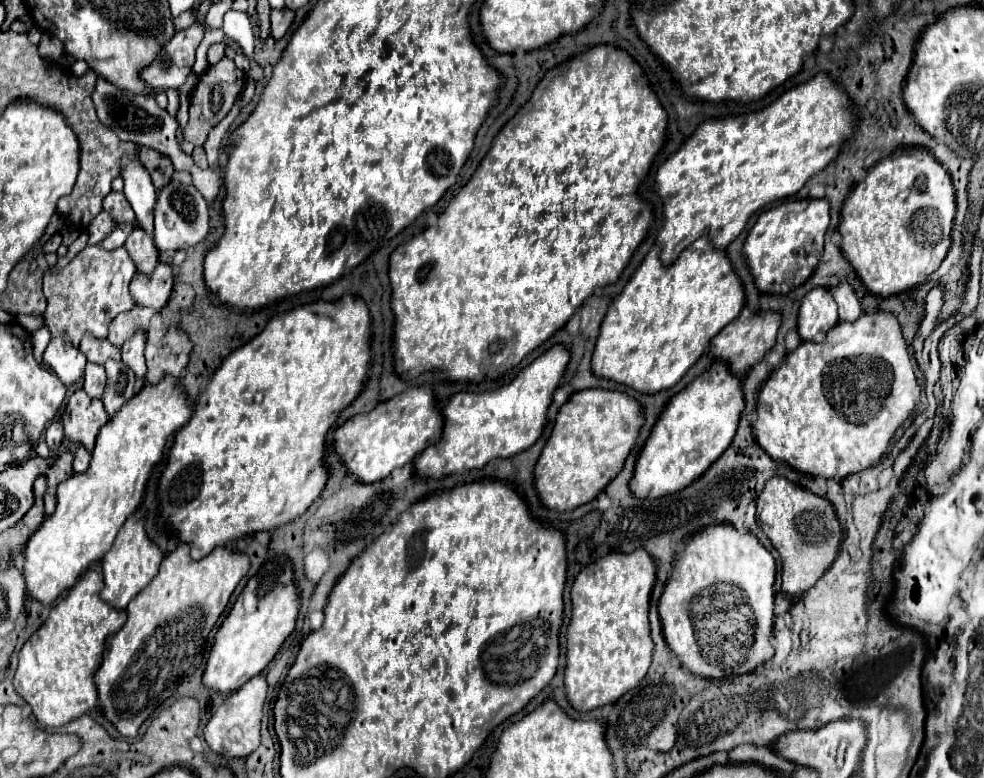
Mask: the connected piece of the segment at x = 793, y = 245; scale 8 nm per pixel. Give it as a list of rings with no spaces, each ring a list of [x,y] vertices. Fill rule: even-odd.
[[[794,200],[778,204],[766,212],[762,212],[748,232],[742,248],[742,256],[746,260],[746,266],[750,268],[750,274],[754,276],[754,284],[762,294],[788,294],[814,272],[816,264],[820,262],[822,250],[824,250],[824,234],[830,224],[830,204],[828,200]]]

